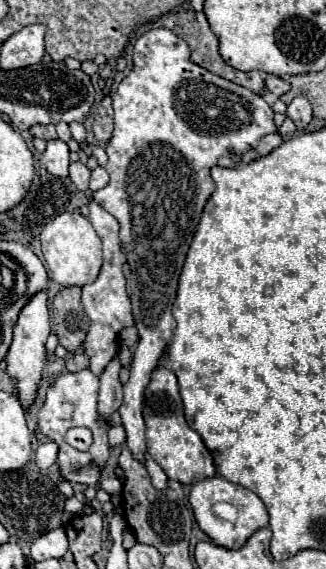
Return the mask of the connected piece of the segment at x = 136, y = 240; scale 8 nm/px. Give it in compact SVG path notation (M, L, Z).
M151 29L137 39L133 49L133 69L119 83L113 95L113 111L115 111L115 129L113 137L105 147L109 155L107 171L111 175L111 181L107 187L95 191L93 199L119 221L121 225L119 237L123 251L127 255L127 265L125 265L127 293L133 301L139 345L133 353L129 383L123 385L125 399L123 405L119 407L119 413L123 427L127 431L127 449L131 449L137 461L145 463L147 439L141 415L143 391L149 383L153 369L157 367L163 347L173 335L175 319L171 315L171 305L175 301L181 265L185 261L193 233L197 229L201 211L207 199L211 197L211 193L215 191L215 183L209 175L209 169L215 165L235 167L245 151L255 149L259 139L267 133L275 133L277 127L273 125L273 109L265 103L261 95L195 65L189 59L187 43L169 29Z

